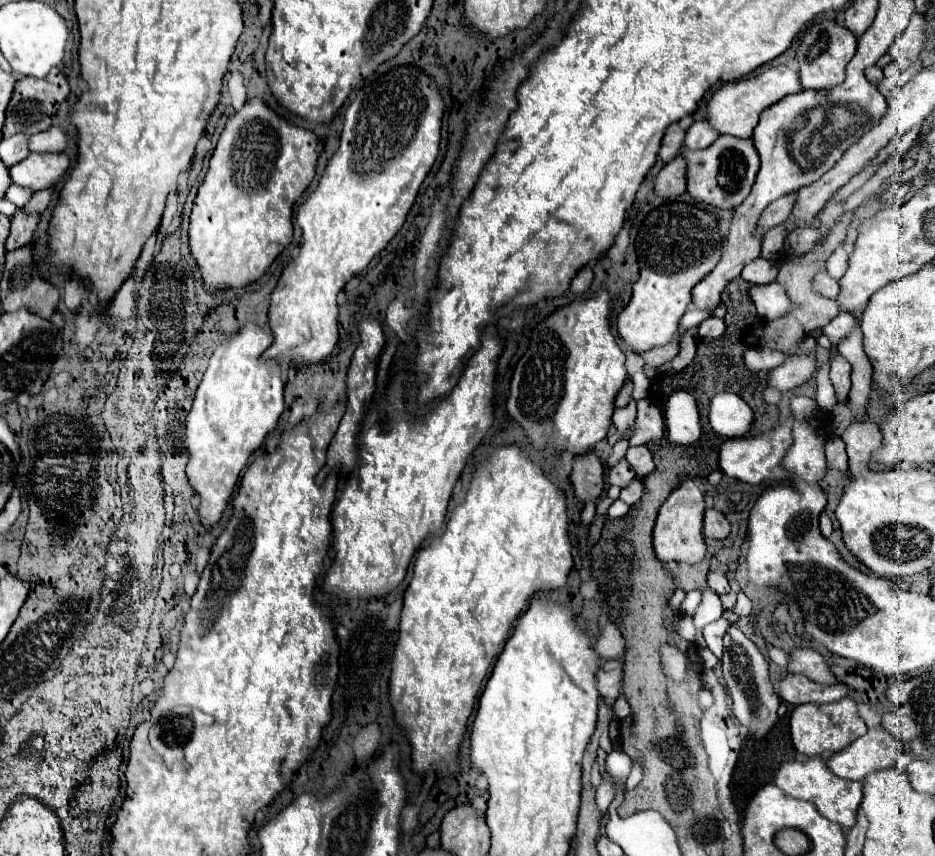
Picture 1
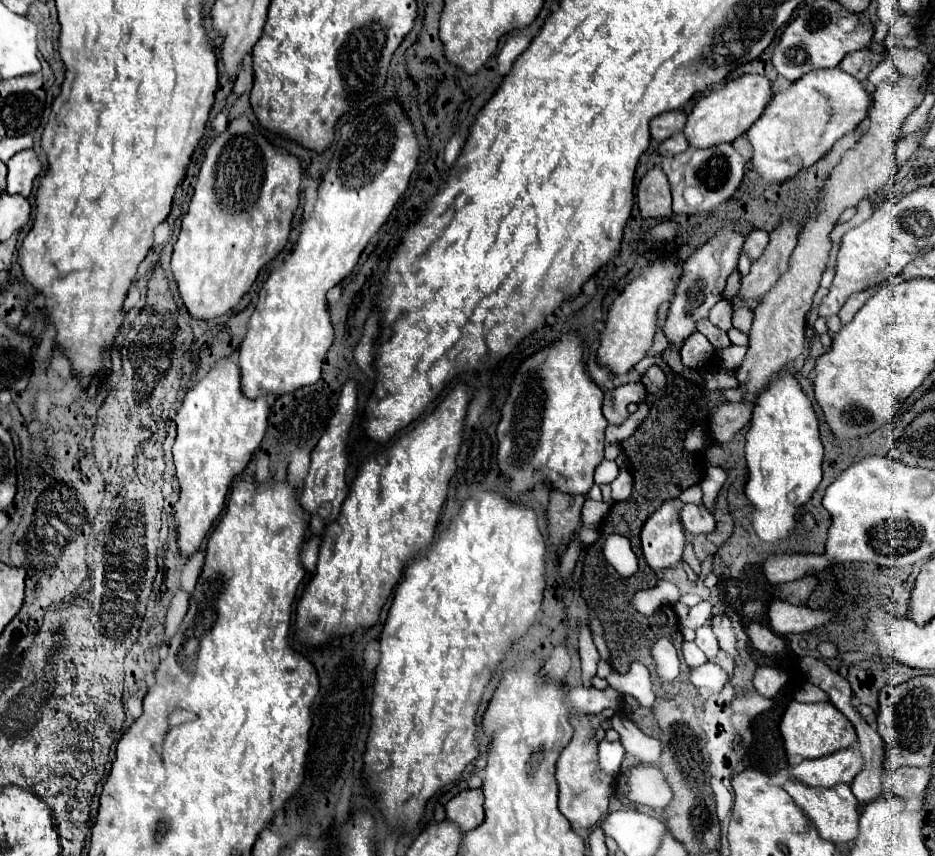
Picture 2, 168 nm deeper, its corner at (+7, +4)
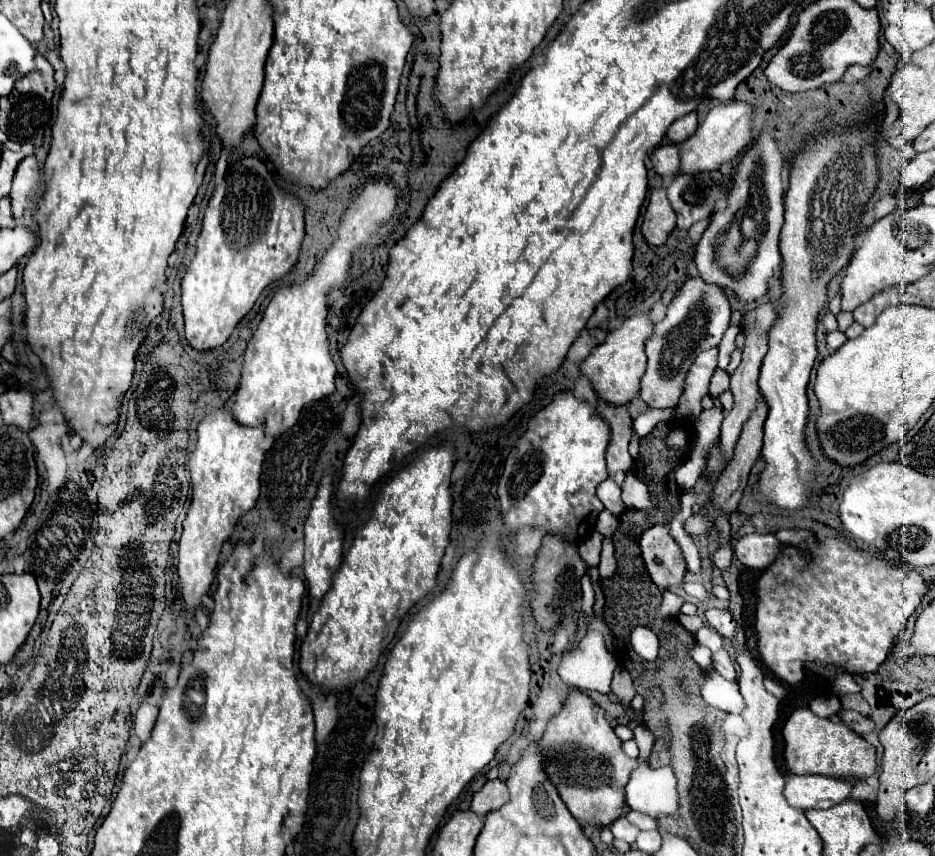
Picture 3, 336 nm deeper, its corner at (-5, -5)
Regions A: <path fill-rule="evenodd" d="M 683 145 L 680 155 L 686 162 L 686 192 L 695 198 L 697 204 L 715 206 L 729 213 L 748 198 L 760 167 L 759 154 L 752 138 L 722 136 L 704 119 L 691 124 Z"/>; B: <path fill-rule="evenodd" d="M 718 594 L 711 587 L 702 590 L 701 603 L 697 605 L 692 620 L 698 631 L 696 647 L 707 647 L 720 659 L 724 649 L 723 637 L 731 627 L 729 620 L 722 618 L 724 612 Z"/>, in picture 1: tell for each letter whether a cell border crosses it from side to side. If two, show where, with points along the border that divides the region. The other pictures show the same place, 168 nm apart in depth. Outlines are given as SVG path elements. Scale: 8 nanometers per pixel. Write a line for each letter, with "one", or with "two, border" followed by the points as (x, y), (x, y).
A: two, border (719, 134), (704, 148), (683, 148)
B: two, border (721, 618), (710, 621), (701, 630), (706, 646)

